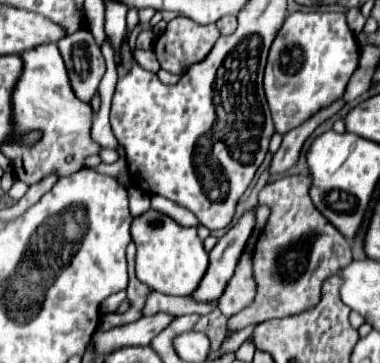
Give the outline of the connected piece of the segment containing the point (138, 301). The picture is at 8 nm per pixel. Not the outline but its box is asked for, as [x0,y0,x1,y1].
[102,244,148,328]

